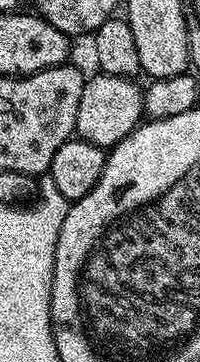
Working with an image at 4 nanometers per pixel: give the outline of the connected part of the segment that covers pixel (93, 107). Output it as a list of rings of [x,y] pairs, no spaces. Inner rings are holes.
[[[96,72],[83,82],[81,104],[77,106],[77,123],[74,136],[80,141],[88,141],[97,147],[110,150],[111,146],[121,143],[144,120],[144,86],[138,80],[118,77],[112,73]]]

